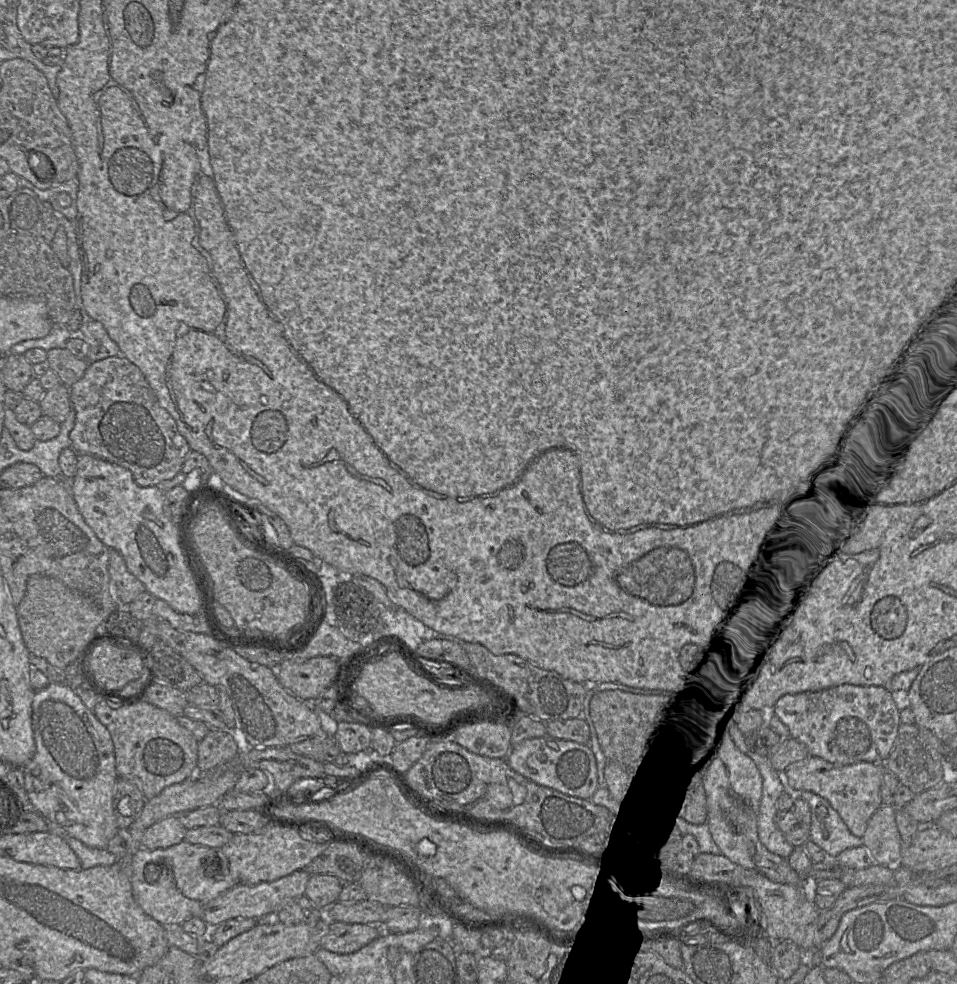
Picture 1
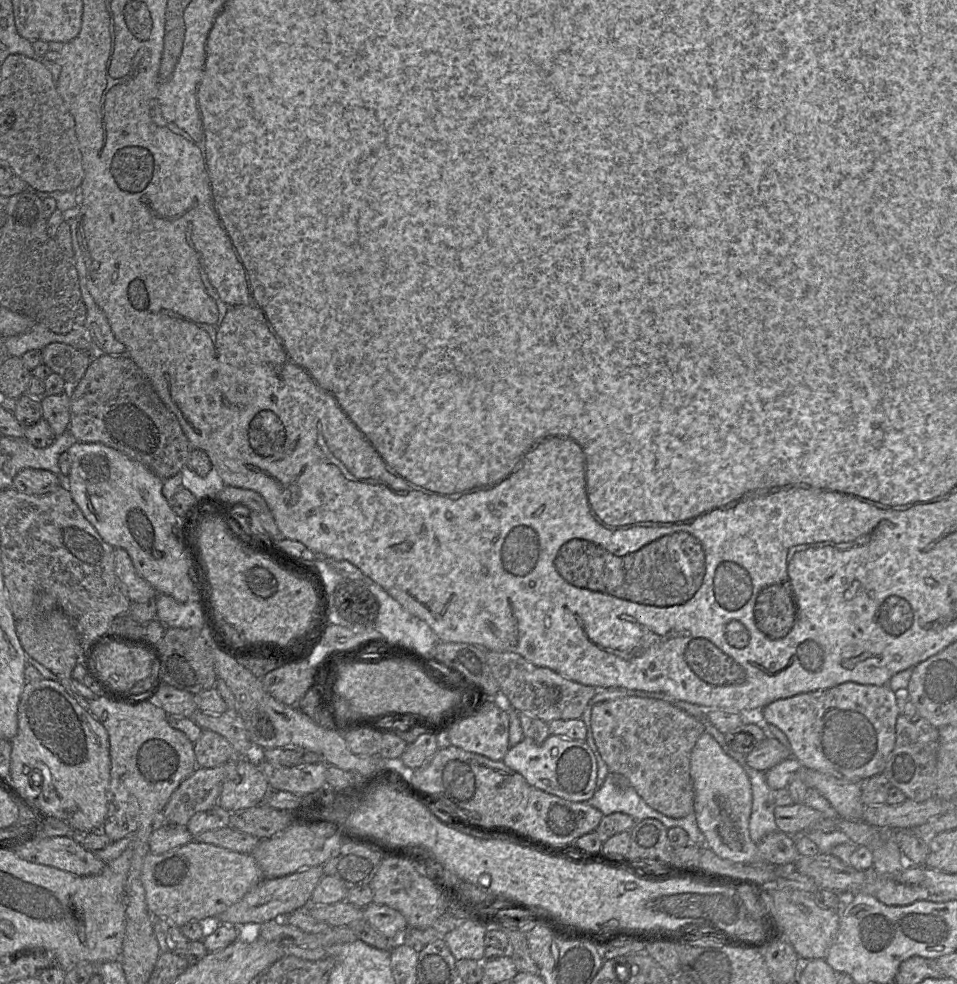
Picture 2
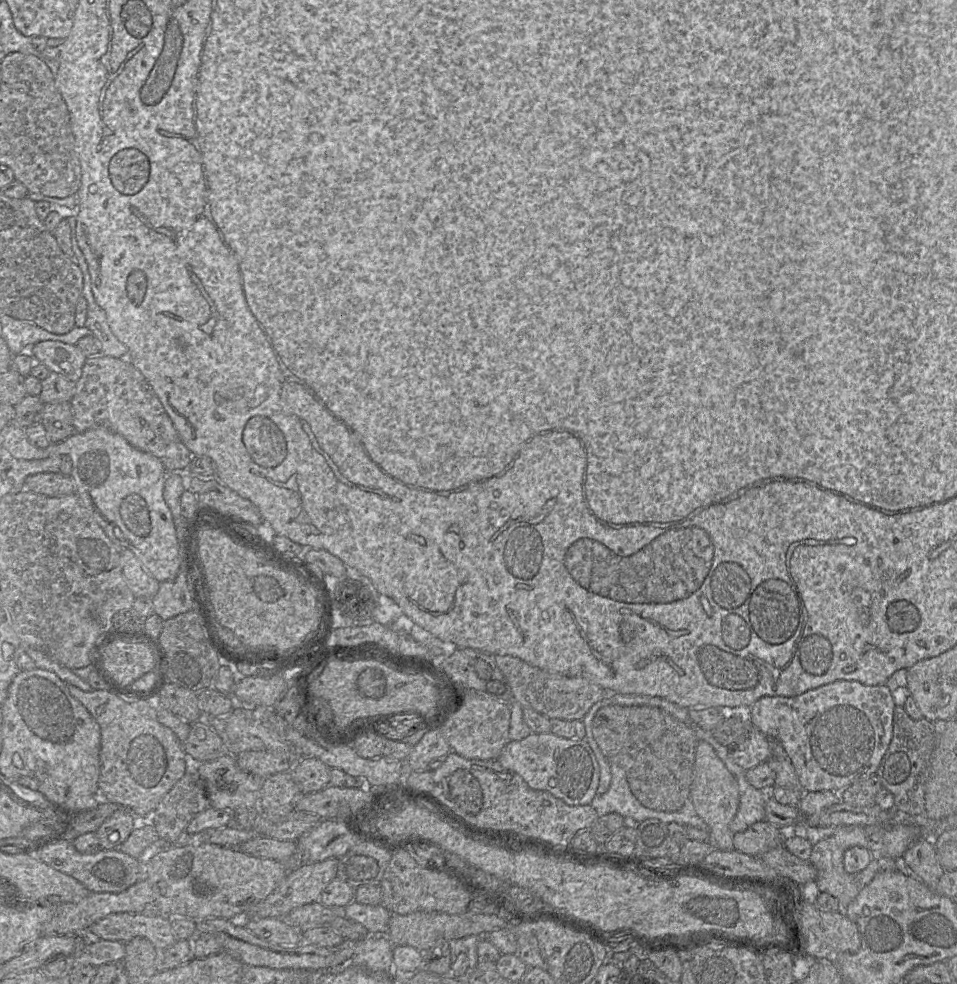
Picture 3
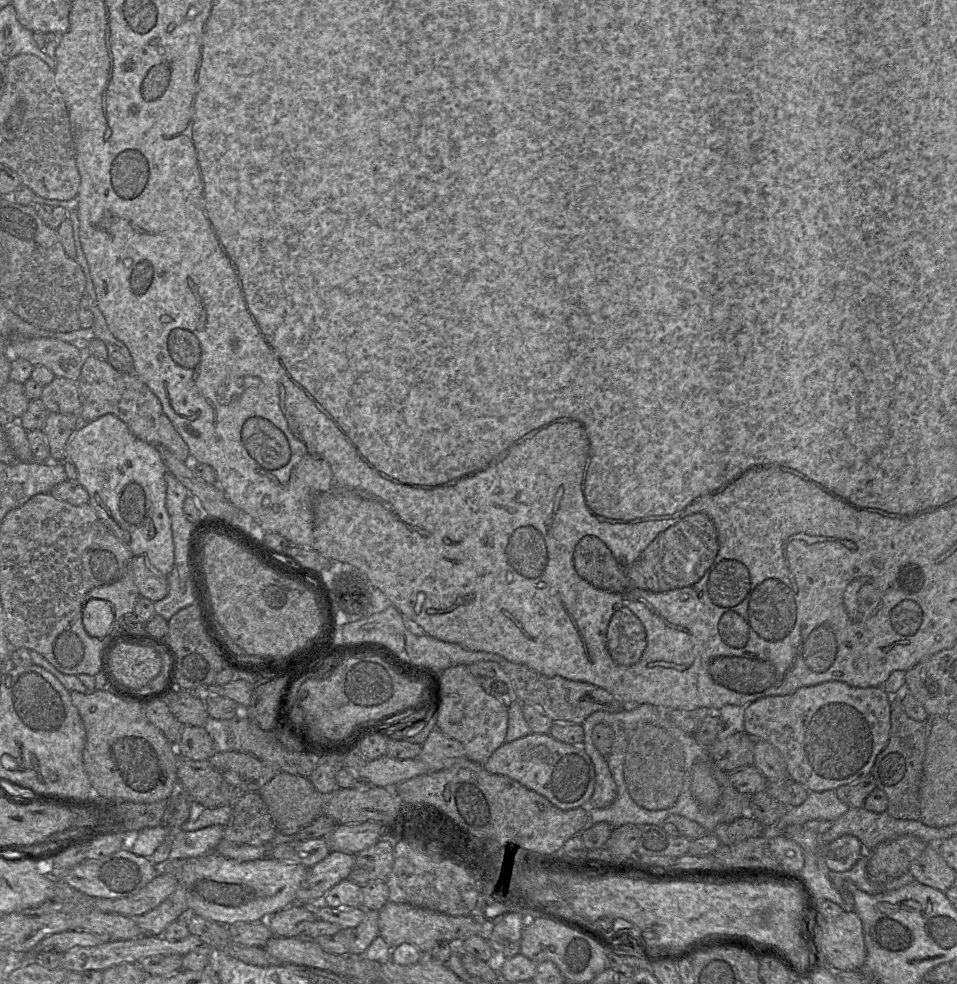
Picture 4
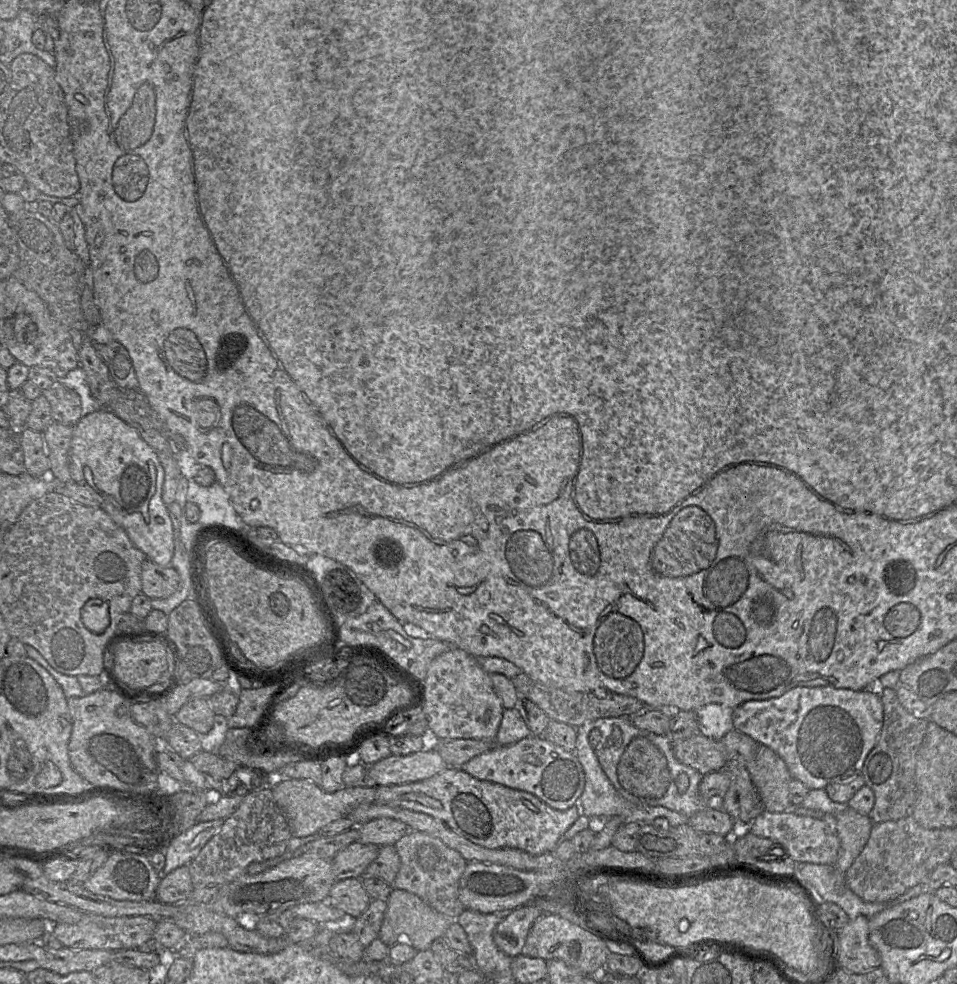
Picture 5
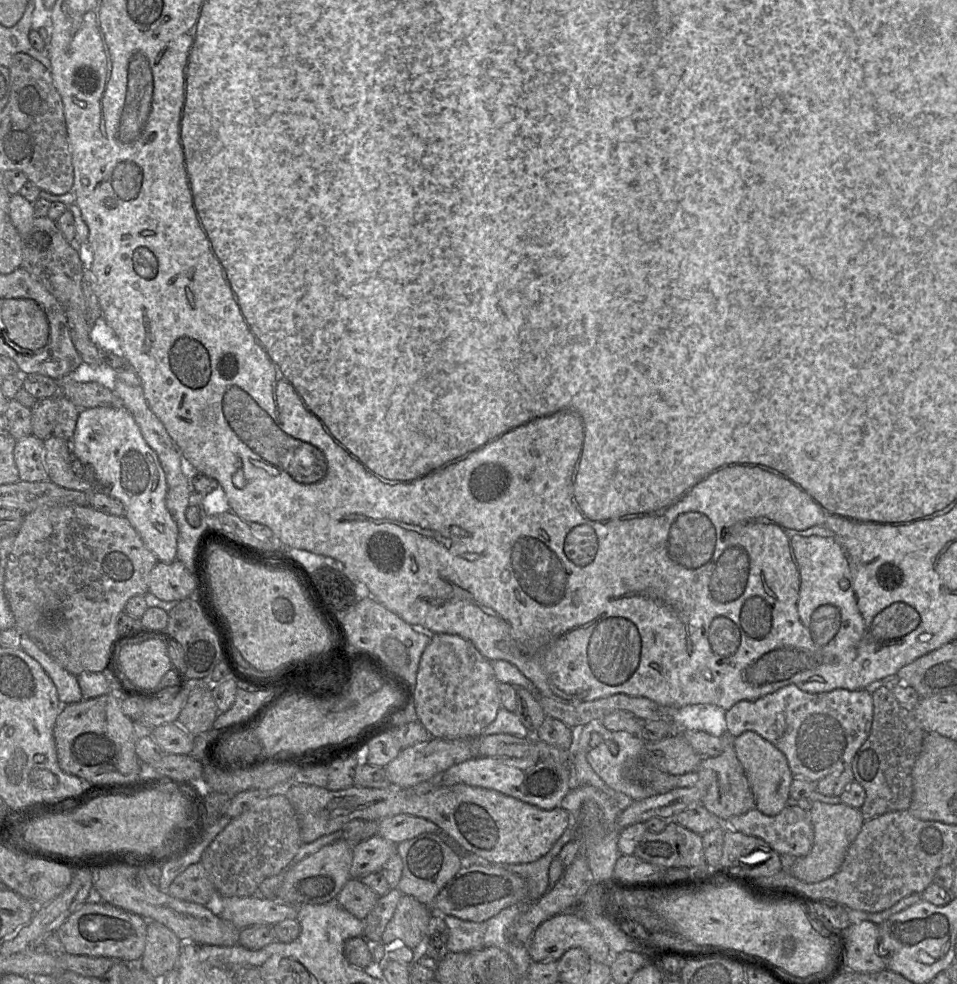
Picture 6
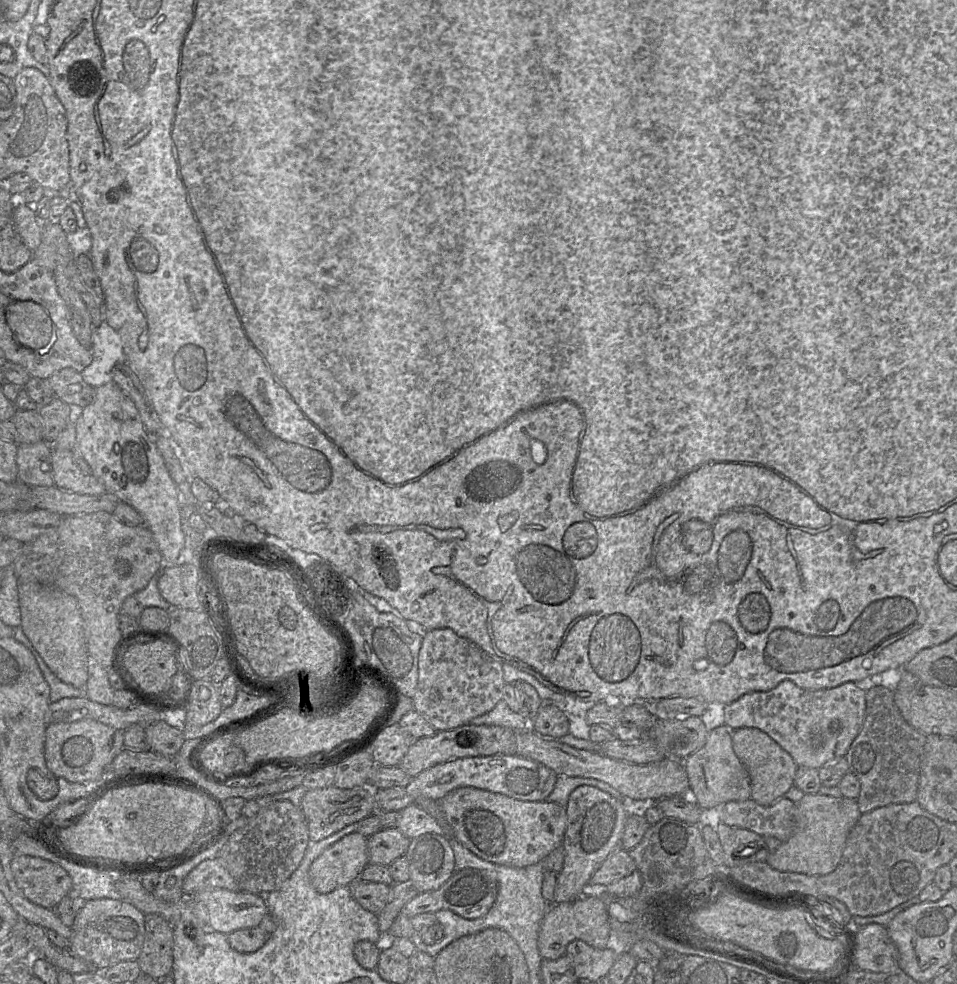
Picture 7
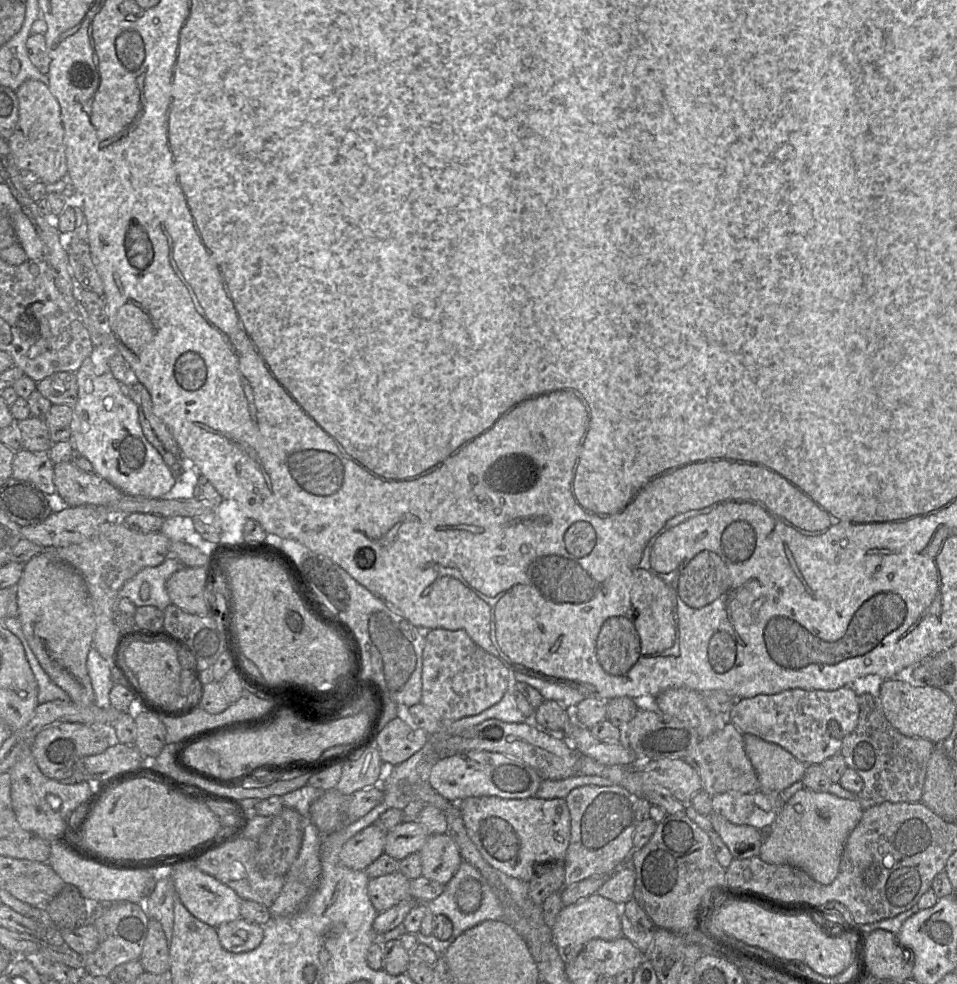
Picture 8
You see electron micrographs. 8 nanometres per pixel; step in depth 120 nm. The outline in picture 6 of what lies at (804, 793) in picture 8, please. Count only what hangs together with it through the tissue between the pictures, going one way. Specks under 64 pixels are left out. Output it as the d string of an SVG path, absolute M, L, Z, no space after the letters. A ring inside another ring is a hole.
M812 802L809 811L814 840L809 853L795 858L790 875L806 883L817 883L833 876L843 864L846 853L865 822L861 811L844 803Z

